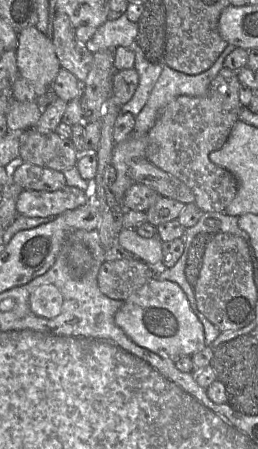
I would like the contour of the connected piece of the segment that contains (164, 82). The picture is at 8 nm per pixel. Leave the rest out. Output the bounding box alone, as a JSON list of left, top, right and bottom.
[132,44,236,136]

